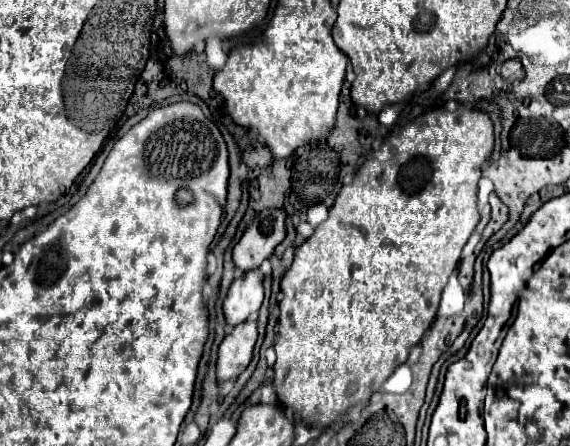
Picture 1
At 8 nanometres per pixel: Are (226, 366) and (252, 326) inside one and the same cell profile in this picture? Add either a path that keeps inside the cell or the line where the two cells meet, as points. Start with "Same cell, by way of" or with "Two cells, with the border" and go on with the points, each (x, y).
Same cell, by way of (227, 355)

